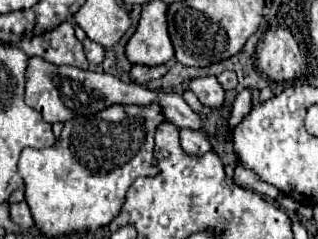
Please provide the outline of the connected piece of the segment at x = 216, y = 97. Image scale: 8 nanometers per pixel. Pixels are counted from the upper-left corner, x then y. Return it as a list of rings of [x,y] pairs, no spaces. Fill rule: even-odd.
[[[203,77],[203,79],[193,79],[191,81],[191,91],[199,97],[199,101],[205,107],[211,109],[221,109],[225,105],[225,89],[217,81],[217,77]]]

